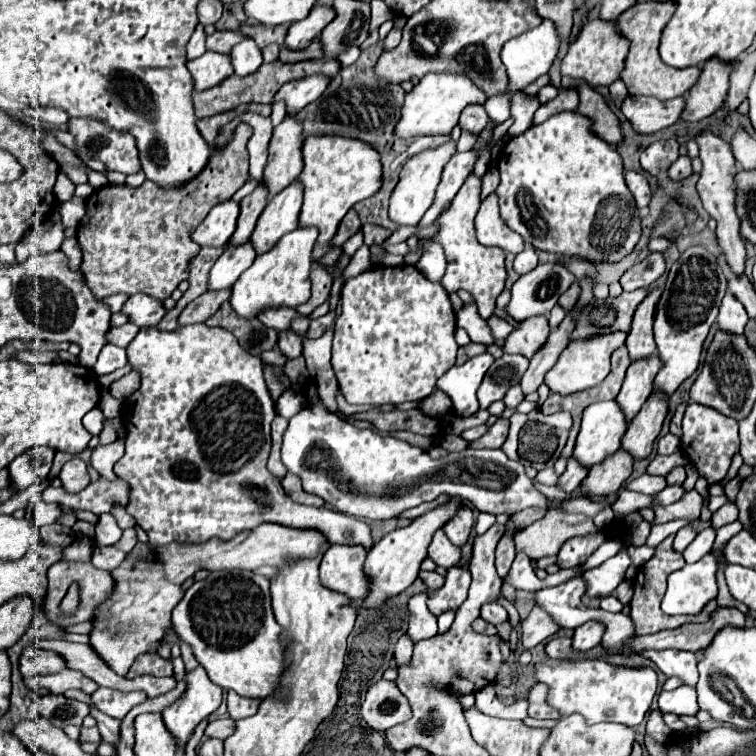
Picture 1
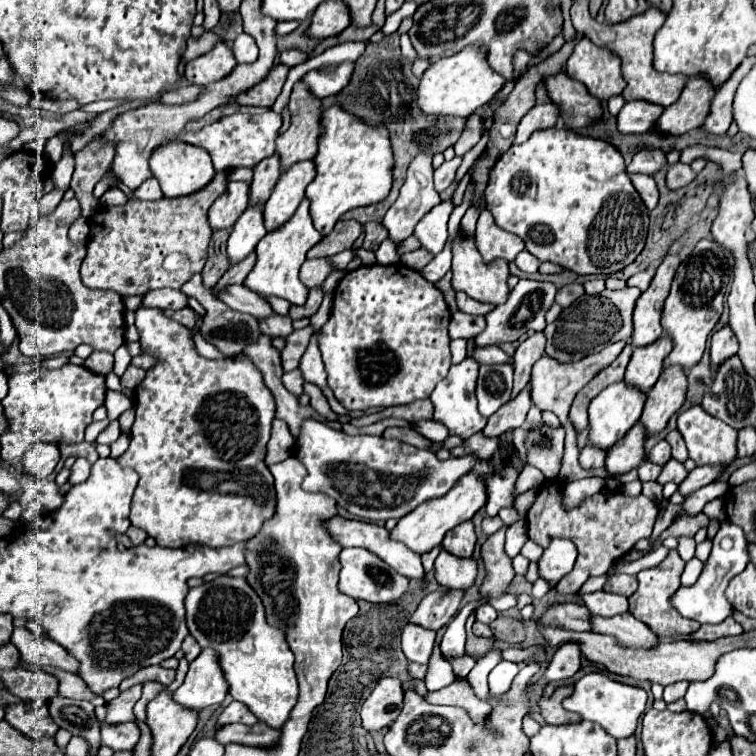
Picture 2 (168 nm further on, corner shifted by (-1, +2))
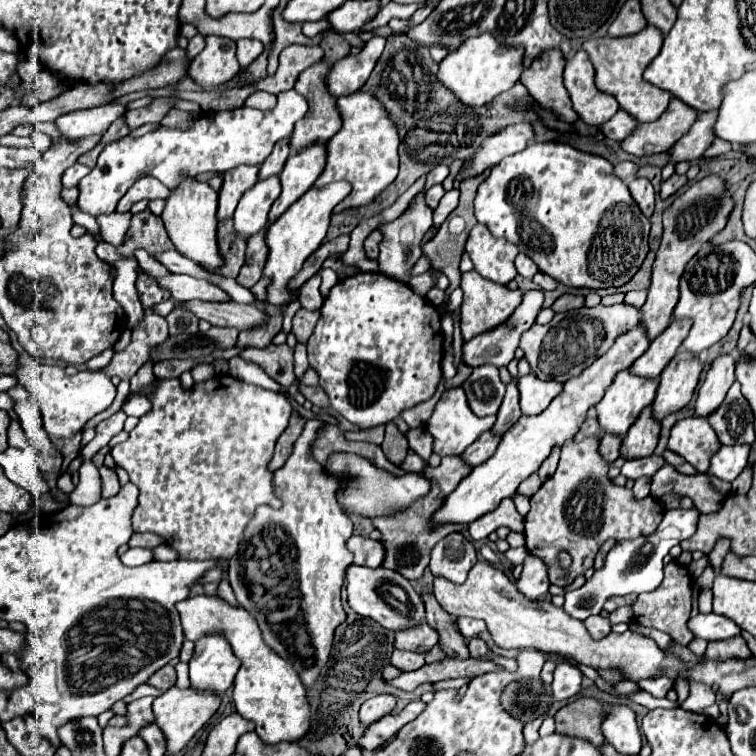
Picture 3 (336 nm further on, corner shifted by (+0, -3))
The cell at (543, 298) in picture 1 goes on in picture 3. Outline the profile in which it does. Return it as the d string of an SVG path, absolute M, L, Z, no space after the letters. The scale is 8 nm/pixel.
M542 291L522 293L522 303L514 309L514 313L504 323L500 323L498 327L494 327L490 331L484 331L484 333L476 335L474 339L470 339L468 343L464 343L464 349L462 349L464 351L464 363L468 363L470 367L478 367L478 365L484 365L484 363L490 363L490 365L496 365L496 367L508 365L514 359L514 351L520 343L520 335L536 323L536 317L542 309L542 301L544 301Z

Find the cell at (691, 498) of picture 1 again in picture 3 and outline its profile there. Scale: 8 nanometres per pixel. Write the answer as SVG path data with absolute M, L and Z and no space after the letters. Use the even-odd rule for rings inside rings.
M584 439L580 443L566 441L562 445L562 455L556 473L542 483L542 487L530 497L530 513L524 519L524 535L526 535L526 547L532 555L544 559L550 563L550 583L566 587L574 581L574 577L584 575L584 571L594 567L594 557L604 541L616 539L616 541L632 541L638 537L646 537L656 531L664 515L664 507L654 497L648 495L644 499L636 499L632 489L626 487L614 487L608 477L608 463L602 463L602 457L598 455L598 441L596 439ZM558 551L570 551L572 553L572 565L568 571L558 569L556 555Z

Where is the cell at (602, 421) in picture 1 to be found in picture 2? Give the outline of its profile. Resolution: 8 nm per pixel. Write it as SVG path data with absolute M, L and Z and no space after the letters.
M615 382L607 386L595 400L589 404L589 440L593 446L599 446L603 450L609 450L617 440L621 440L627 430L637 424L641 418L645 404L645 392L637 390L635 386L629 386L627 382Z

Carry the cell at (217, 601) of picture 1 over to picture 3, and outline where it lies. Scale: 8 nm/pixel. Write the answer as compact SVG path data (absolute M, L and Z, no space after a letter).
M196 595L180 601L176 609L182 617L184 635L188 641L198 641L204 635L220 633L230 643L234 655L238 655L242 665L234 679L234 707L244 719L254 721L256 733L264 743L274 745L280 741L298 741L308 733L310 707L298 673L286 659L276 655L264 643L256 619L244 607L234 607L218 595Z

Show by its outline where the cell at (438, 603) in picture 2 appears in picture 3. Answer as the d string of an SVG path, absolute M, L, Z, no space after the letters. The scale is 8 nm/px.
M422 621L416 627L408 627L396 633L394 647L408 651L430 651L438 643L438 631Z

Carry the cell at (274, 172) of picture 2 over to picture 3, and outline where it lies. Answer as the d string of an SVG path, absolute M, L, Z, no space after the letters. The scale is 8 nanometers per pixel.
M282 139L282 143L276 143L274 145L274 151L268 155L268 159L260 165L260 171L258 171L258 177L260 179L268 179L268 177L274 177L282 171L286 159L290 155L290 149L288 149L288 139Z

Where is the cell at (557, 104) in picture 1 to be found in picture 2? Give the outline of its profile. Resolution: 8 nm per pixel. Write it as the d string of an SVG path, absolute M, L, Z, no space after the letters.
M553 102L541 104L541 106L539 106L539 104L533 106L533 108L521 118L521 122L519 122L519 126L517 126L517 134L515 134L513 144L523 144L525 140L529 140L529 136L531 136L533 132L555 126L557 118L559 118L559 108L557 108Z

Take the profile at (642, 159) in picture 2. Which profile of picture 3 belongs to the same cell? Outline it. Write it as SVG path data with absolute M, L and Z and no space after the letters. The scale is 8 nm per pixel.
M624 161L624 163L618 163L618 165L616 165L614 173L616 173L622 181L626 181L626 183L628 183L628 181L636 179L638 169L640 169L640 165L636 165L636 163L632 163L632 161Z

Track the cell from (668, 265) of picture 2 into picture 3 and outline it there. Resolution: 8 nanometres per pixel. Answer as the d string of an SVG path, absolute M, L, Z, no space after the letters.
M708 175L694 185L690 185L674 203L664 211L664 235L660 241L660 249L656 253L656 261L652 267L652 285L648 289L648 299L642 305L640 323L648 333L648 339L656 339L672 321L672 311L678 301L678 281L684 273L686 263L698 249L708 243L728 219L734 203L730 195L726 195L724 181L718 175Z

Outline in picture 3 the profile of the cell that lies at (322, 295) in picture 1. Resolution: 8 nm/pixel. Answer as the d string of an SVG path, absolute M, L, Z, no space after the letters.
M298 309L296 311L296 315L292 319L292 333L298 337L298 341L302 341L302 343L308 341L308 337L312 335L318 319L320 319L320 311L318 309L314 309L314 311Z

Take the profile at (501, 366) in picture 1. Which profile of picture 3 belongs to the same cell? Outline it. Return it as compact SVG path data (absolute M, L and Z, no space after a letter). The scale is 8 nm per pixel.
M494 365L476 367L472 375L464 381L464 387L468 403L478 417L496 415L506 391L504 383L500 381L498 367Z

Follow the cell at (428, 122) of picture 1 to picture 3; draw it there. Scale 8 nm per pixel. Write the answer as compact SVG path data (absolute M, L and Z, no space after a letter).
M484 33L484 35L472 37L470 41L462 43L460 51L450 51L440 61L436 81L440 85L444 85L448 91L452 91L456 95L456 99L460 103L464 103L466 107L486 105L496 95L504 93L516 85L516 81L522 75L522 67L518 67L520 61L522 61L522 49L506 47L504 43L498 43L492 35Z

